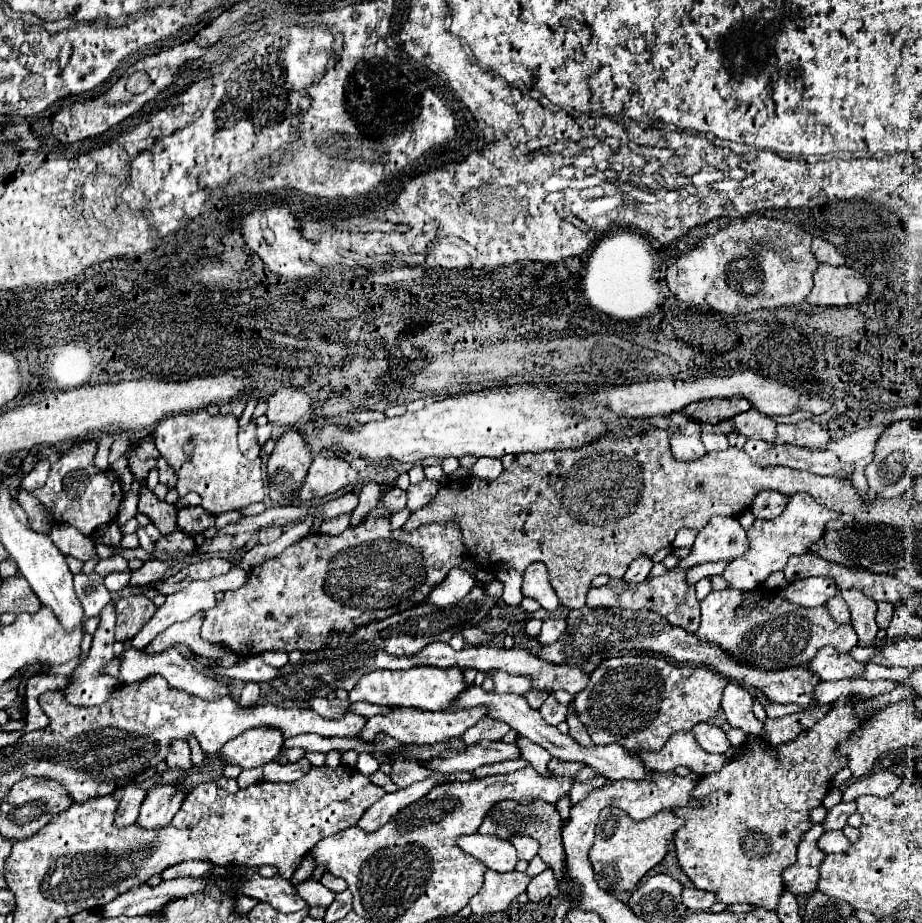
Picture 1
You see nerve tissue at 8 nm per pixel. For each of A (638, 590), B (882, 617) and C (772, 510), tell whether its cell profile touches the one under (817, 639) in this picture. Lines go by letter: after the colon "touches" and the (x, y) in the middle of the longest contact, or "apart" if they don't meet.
A: touches (700, 617)
B: apart
C: apart

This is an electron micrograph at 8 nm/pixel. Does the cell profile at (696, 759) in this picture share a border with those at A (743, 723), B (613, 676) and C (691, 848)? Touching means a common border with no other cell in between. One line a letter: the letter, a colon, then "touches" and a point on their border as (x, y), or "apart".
A: apart
B: touches (664, 742)
C: touches (715, 771)

